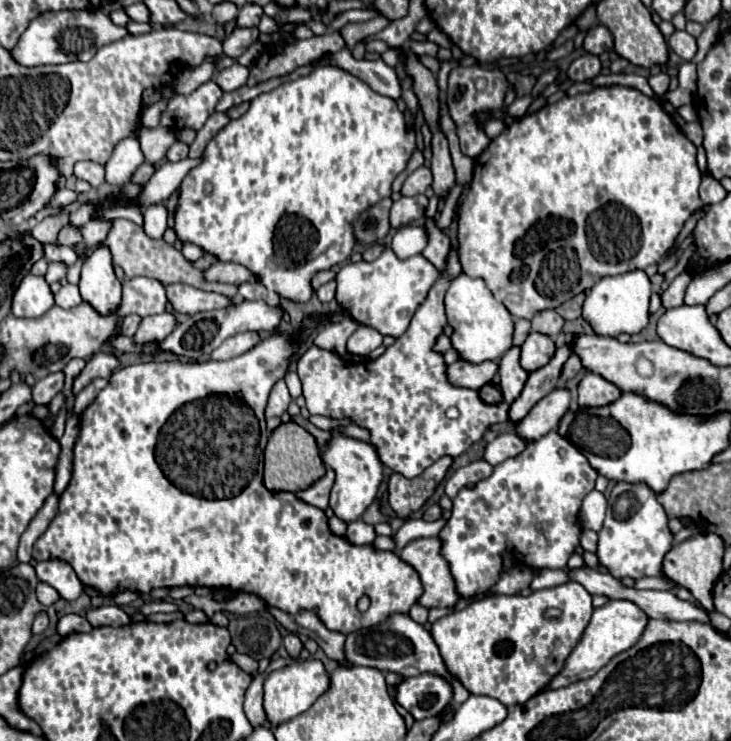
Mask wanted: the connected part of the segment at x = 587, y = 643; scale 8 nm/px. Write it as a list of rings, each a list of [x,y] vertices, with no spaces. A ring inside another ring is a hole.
[[[613,599],[613,601],[605,603],[603,607],[595,609],[591,623],[587,625],[581,641],[577,643],[577,647],[565,661],[563,671],[551,681],[549,689],[559,689],[569,683],[593,677],[601,667],[605,667],[609,663],[609,659],[613,659],[621,651],[627,651],[629,647],[633,647],[633,643],[637,643],[637,639],[641,639],[647,621],[649,621],[649,617],[645,615],[645,611],[641,611],[641,607],[637,607],[635,603],[629,603],[627,599]]]

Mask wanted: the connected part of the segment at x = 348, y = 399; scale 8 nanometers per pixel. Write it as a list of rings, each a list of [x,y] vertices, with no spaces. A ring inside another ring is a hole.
[[[451,249],[445,273],[437,279],[437,283],[429,291],[425,303],[421,303],[421,307],[415,311],[409,329],[401,337],[397,337],[395,343],[391,347],[387,347],[385,353],[379,355],[377,359],[363,361],[363,363],[349,363],[349,361],[343,361],[333,351],[311,345],[297,361],[297,375],[303,385],[303,397],[305,397],[309,413],[333,417],[333,419],[349,417],[357,425],[367,427],[371,431],[371,443],[377,447],[381,461],[389,469],[393,469],[395,473],[401,473],[405,477],[421,475],[421,471],[425,471],[429,465],[433,465],[443,455],[459,457],[461,453],[465,453],[473,443],[477,443],[483,437],[487,427],[507,421],[509,405],[505,401],[497,403],[497,405],[489,405],[479,397],[477,391],[453,387],[453,383],[449,383],[449,379],[445,375],[443,355],[433,351],[433,343],[437,341],[439,335],[443,335],[443,329],[447,327],[443,297],[445,297],[445,291],[447,291],[451,279],[457,277],[459,273],[461,273],[461,265],[459,265],[457,253]],[[453,405],[461,411],[459,419],[449,419],[445,415],[447,409]]]

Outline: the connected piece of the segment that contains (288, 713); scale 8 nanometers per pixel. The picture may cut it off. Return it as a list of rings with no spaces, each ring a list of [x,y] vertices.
[[[319,659],[295,661],[293,665],[283,667],[279,671],[273,671],[271,675],[267,675],[263,689],[265,689],[263,699],[265,699],[267,719],[273,725],[281,725],[293,717],[297,717],[299,713],[307,711],[317,701],[317,697],[321,697],[329,689],[329,673]]]

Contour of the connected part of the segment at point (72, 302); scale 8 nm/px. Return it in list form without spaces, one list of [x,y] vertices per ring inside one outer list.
[[[63,285],[63,287],[59,289],[59,293],[55,293],[55,303],[57,303],[59,307],[63,307],[63,309],[71,309],[71,307],[79,305],[81,301],[83,301],[83,299],[81,299],[81,295],[79,295],[77,285]]]

